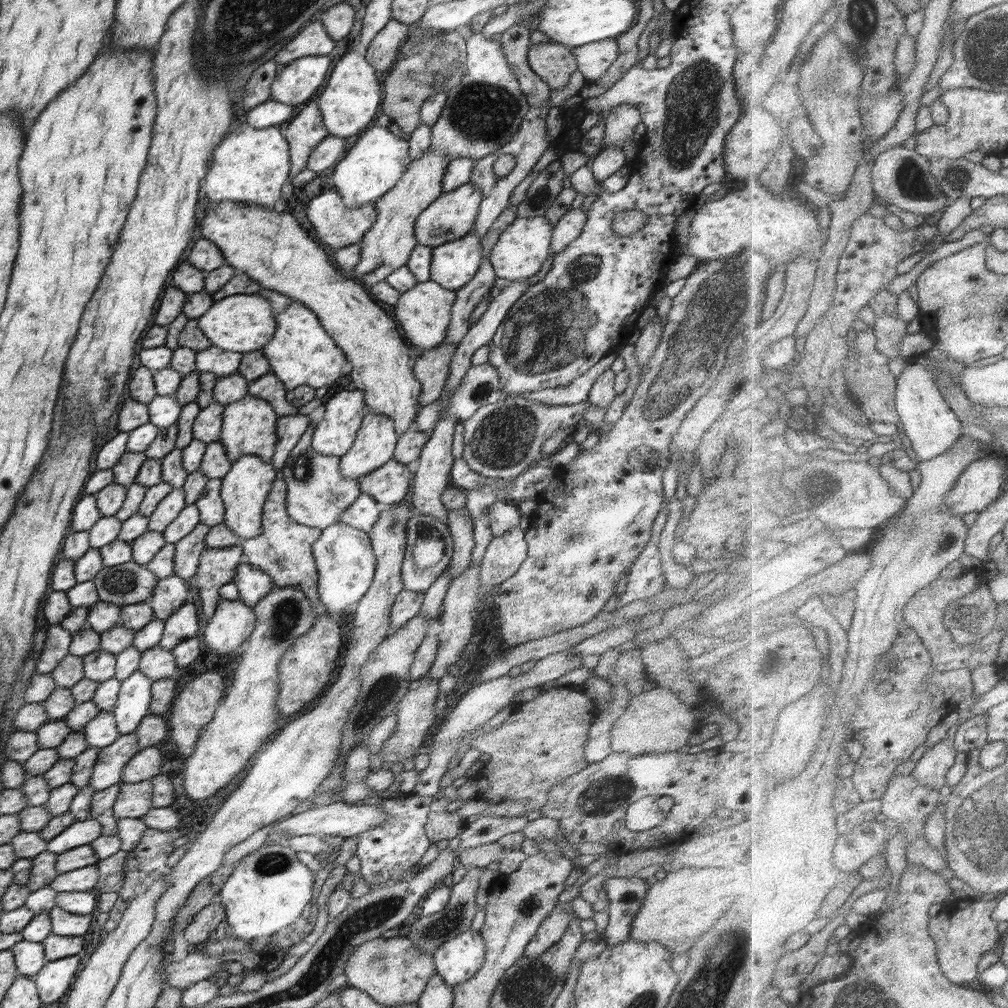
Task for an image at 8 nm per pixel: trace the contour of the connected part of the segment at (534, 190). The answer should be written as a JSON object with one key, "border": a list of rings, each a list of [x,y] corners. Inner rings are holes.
{"border":[[[556,160],[546,166],[539,173],[538,178],[530,184],[526,191],[526,198],[518,204],[516,217],[535,218],[545,216],[546,210],[554,204],[566,179],[560,160]]]}

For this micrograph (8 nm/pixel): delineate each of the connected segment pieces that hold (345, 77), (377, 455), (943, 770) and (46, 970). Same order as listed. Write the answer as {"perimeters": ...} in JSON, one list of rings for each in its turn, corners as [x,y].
{"perimeters":[[[[348,52],[344,58],[340,58],[336,66],[332,68],[328,80],[325,80],[326,87],[322,88],[322,93],[318,96],[320,112],[322,113],[323,123],[325,124],[328,134],[339,136],[342,138],[350,138],[350,136],[360,135],[364,133],[370,126],[375,112],[378,112],[383,96],[380,96],[383,86],[383,78],[379,76],[377,70],[365,59],[365,55],[359,52]]],[[[368,411],[348,452],[340,457],[340,472],[358,480],[393,458],[399,434],[384,414]]],[[[949,736],[930,748],[929,752],[919,761],[914,776],[929,787],[946,790],[946,780],[950,768],[956,764],[958,750],[955,740]]],[[[80,954],[61,958],[60,960],[47,961],[42,970],[35,974],[37,993],[43,1004],[52,1004],[60,996],[64,996],[76,977]]]]}

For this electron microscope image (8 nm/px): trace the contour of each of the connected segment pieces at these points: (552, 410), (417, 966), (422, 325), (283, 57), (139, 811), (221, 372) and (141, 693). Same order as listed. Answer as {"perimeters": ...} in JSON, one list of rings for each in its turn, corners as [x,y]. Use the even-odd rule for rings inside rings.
{"perimeters":[[[[506,396],[498,402],[481,406],[464,425],[464,452],[468,466],[482,476],[512,480],[544,457],[542,444],[560,429],[570,430],[582,418],[589,400],[566,406],[548,406],[526,398]]],[[[407,936],[378,937],[354,948],[344,965],[347,985],[366,992],[380,1004],[394,1006],[416,1003],[427,982],[435,973],[435,962],[430,953],[424,952]]],[[[407,267],[398,268],[385,280],[388,285],[401,292],[398,302],[394,305],[394,316],[400,322],[404,336],[414,346],[425,350],[440,345],[447,333],[456,291],[443,288],[432,280],[417,283],[414,274]]],[[[312,22],[304,26],[278,54],[276,62],[279,65],[285,65],[300,56],[326,56],[334,48],[334,40],[328,36],[326,29],[320,22]]],[[[149,780],[135,783],[119,783],[119,791],[113,804],[118,819],[139,819],[152,808],[152,783]]],[[[212,345],[206,350],[197,351],[195,367],[200,373],[213,372],[218,377],[230,376],[237,372],[241,356],[241,352],[228,352]]],[[[139,670],[121,682],[118,700],[111,712],[121,735],[135,732],[140,721],[150,714],[152,684],[153,681]]]]}

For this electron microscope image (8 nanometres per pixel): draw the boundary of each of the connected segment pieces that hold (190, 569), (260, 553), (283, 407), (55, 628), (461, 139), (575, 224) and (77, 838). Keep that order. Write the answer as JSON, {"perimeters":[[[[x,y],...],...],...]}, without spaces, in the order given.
{"perimeters":[[[[200,522],[188,536],[185,536],[175,544],[174,575],[188,580],[188,578],[197,573],[200,555],[207,547],[205,536],[209,530],[210,526]]],[[[278,471],[271,491],[262,507],[261,533],[251,539],[241,539],[240,545],[246,555],[247,563],[257,567],[273,579],[275,586],[296,587],[311,600],[314,616],[328,613],[319,601],[317,591],[317,570],[312,554],[312,544],[318,540],[322,530],[298,524],[286,512],[286,483],[281,471]]],[[[270,372],[255,381],[249,381],[247,391],[250,395],[266,400],[273,407],[278,417],[296,415],[299,410],[286,400],[286,387],[278,377]]],[[[50,625],[46,632],[46,644],[40,654],[35,673],[51,674],[54,668],[70,654],[73,635],[59,625]]],[[[482,33],[467,35],[467,69],[458,86],[447,92],[440,118],[430,127],[425,124],[410,134],[410,159],[416,161],[426,151],[436,151],[457,159],[481,160],[513,140],[520,123],[531,107],[517,78],[506,62],[498,39],[486,39]]],[[[583,208],[571,209],[566,212],[558,224],[553,227],[550,243],[551,254],[562,252],[577,236],[580,236],[583,226],[588,220],[588,210]]],[[[94,819],[76,821],[61,832],[56,838],[47,841],[47,850],[52,854],[62,854],[63,852],[88,845],[94,842],[102,832],[102,825]]]]}

